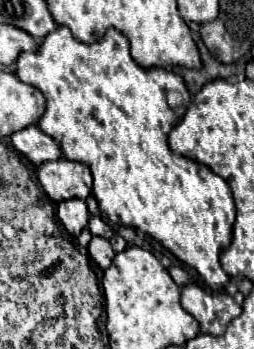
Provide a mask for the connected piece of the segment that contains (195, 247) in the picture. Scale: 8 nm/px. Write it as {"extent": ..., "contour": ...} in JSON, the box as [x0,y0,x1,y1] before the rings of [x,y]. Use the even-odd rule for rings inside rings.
{"extent":[16,26,236,290],"contour":[[[58,26],[50,32],[36,52],[22,52],[16,60],[16,76],[44,94],[46,112],[40,118],[38,128],[58,140],[66,160],[88,164],[94,178],[92,194],[108,220],[152,236],[178,260],[196,268],[212,290],[222,290],[230,276],[222,270],[220,254],[228,250],[232,242],[236,208],[232,192],[220,176],[214,176],[204,164],[172,152],[168,146],[168,132],[178,124],[190,104],[190,94],[182,76],[164,68],[138,66],[130,56],[128,38],[116,28],[108,28],[98,42],[82,44],[66,26]],[[170,90],[184,96],[182,106],[168,106],[166,94]]]}

